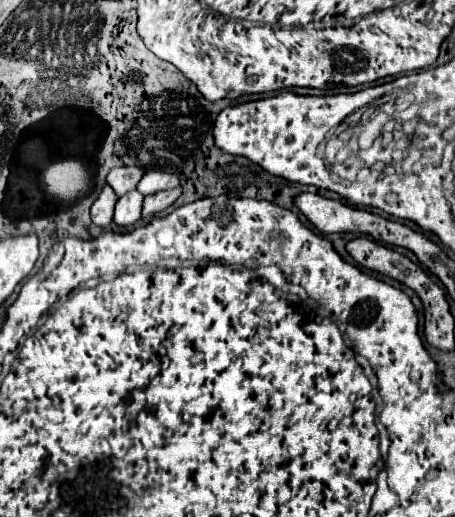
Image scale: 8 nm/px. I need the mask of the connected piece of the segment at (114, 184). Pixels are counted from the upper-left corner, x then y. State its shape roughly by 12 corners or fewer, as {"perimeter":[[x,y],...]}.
{"perimeter":[[115,167],[107,183],[117,197],[133,191],[143,177],[139,167]]}

